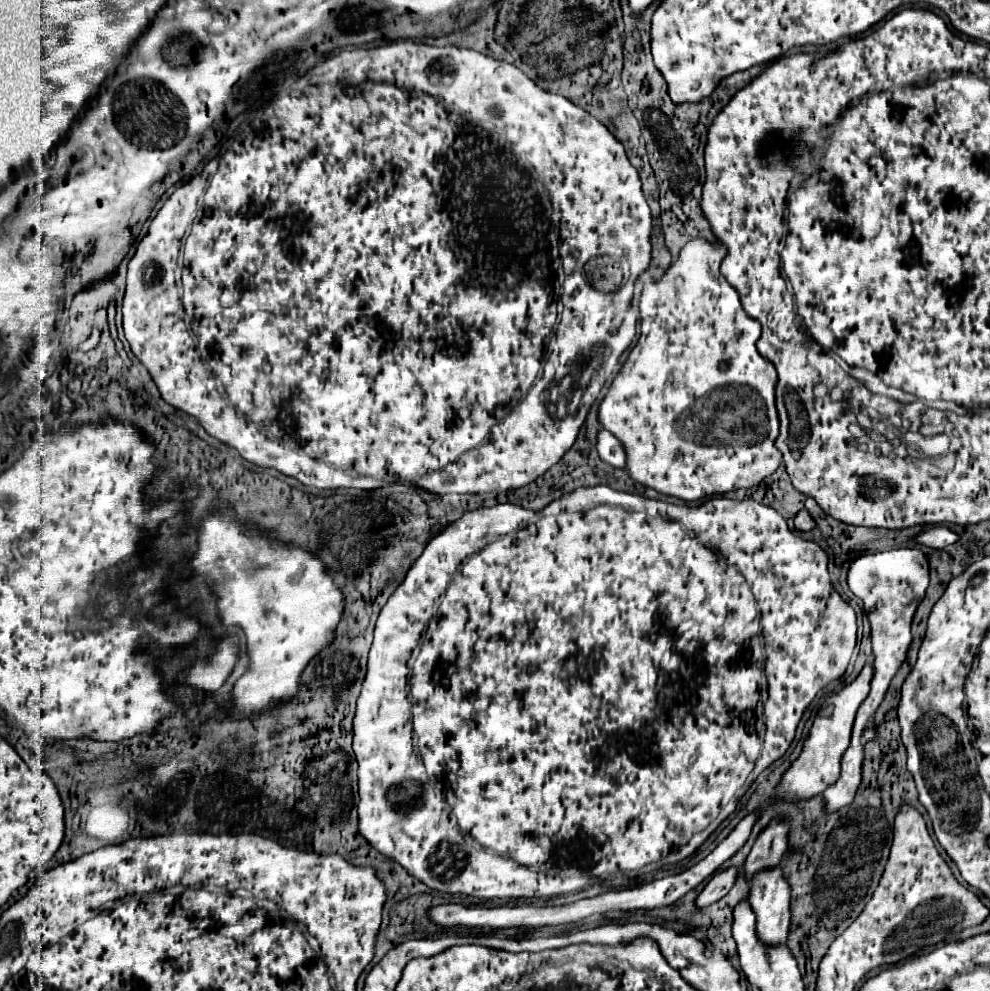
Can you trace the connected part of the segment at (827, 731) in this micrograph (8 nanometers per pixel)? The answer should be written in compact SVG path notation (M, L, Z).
M868 662L862 672L856 676L854 682L844 686L840 692L828 696L824 704L818 710L818 716L812 724L812 730L808 734L808 740L804 742L804 748L800 756L792 762L792 766L782 774L780 784L776 786L774 796L776 798L796 798L796 800L810 800L818 794L822 794L832 782L840 776L840 760L850 744L850 732L854 724L854 716L858 706L864 702L864 696L870 692L870 680L872 680L872 664Z

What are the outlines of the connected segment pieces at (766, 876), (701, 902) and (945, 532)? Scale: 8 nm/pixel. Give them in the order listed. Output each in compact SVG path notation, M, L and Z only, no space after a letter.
M782 866L754 876L748 902L756 914L760 942L770 948L786 944L790 932L790 886L782 876Z
M728 868L728 870L720 872L720 874L716 874L716 876L706 884L706 888L698 894L698 898L694 900L696 908L706 908L706 906L718 902L722 896L726 896L728 890L730 890L732 884L734 884L734 876L736 876L736 870L734 870L734 868Z
M934 526L930 530L922 530L914 540L920 546L928 546L928 548L934 548L934 550L942 550L942 548L954 544L958 540L958 534L954 534L946 526Z

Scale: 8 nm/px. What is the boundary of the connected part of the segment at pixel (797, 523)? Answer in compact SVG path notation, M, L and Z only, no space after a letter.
M800 510L800 512L796 514L796 518L794 518L794 528L796 528L796 530L810 530L810 528L814 528L812 516L810 516L806 510Z

